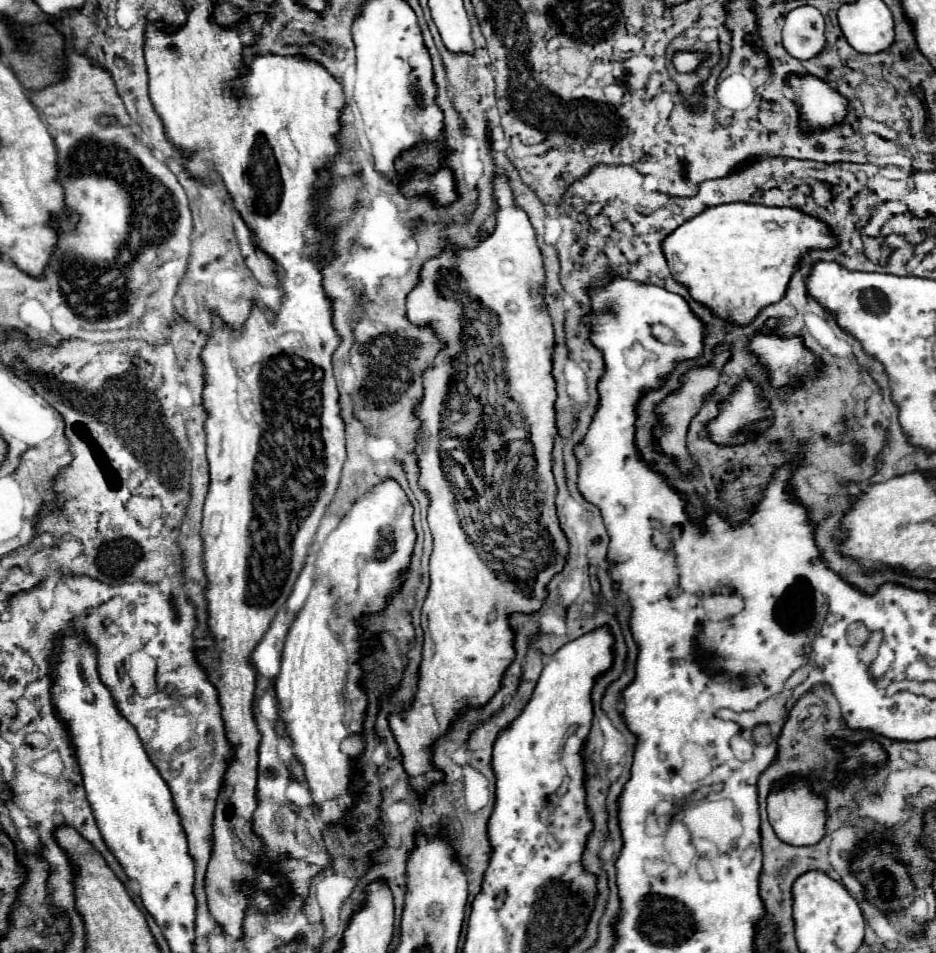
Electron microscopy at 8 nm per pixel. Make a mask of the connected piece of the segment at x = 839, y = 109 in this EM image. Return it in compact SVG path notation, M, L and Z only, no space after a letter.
M790 72L786 76L786 86L792 90L792 100L798 108L802 132L824 132L844 122L848 114L848 100L828 82L812 74Z

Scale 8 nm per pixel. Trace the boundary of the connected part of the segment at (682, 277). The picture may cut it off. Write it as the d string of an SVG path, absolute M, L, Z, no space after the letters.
M734 202L706 208L702 214L686 220L682 226L678 226L672 234L664 238L662 252L666 256L666 264L672 272L672 278L678 284L686 286L696 302L712 310L714 316L724 318L730 324L744 326L754 322L754 318L764 306L782 300L788 280L798 268L798 260L804 252L812 248L832 248L834 244L836 238L824 222L796 208L770 208L760 204Z

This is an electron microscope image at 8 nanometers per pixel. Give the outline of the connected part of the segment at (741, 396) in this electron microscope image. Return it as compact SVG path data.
M744 378L742 382L736 384L736 390L718 404L718 416L708 422L706 430L710 434L710 442L718 446L738 446L738 444L748 442L750 438L758 438L766 434L766 430L772 424L774 424L774 412L768 400L762 396L760 388L752 380Z

